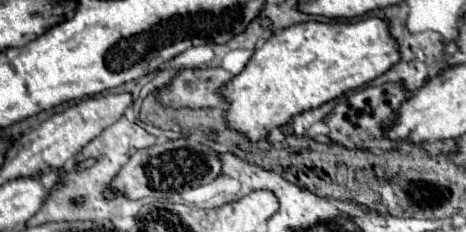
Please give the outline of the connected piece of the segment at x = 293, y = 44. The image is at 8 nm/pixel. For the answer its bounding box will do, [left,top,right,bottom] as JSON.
[223,17,399,141]

